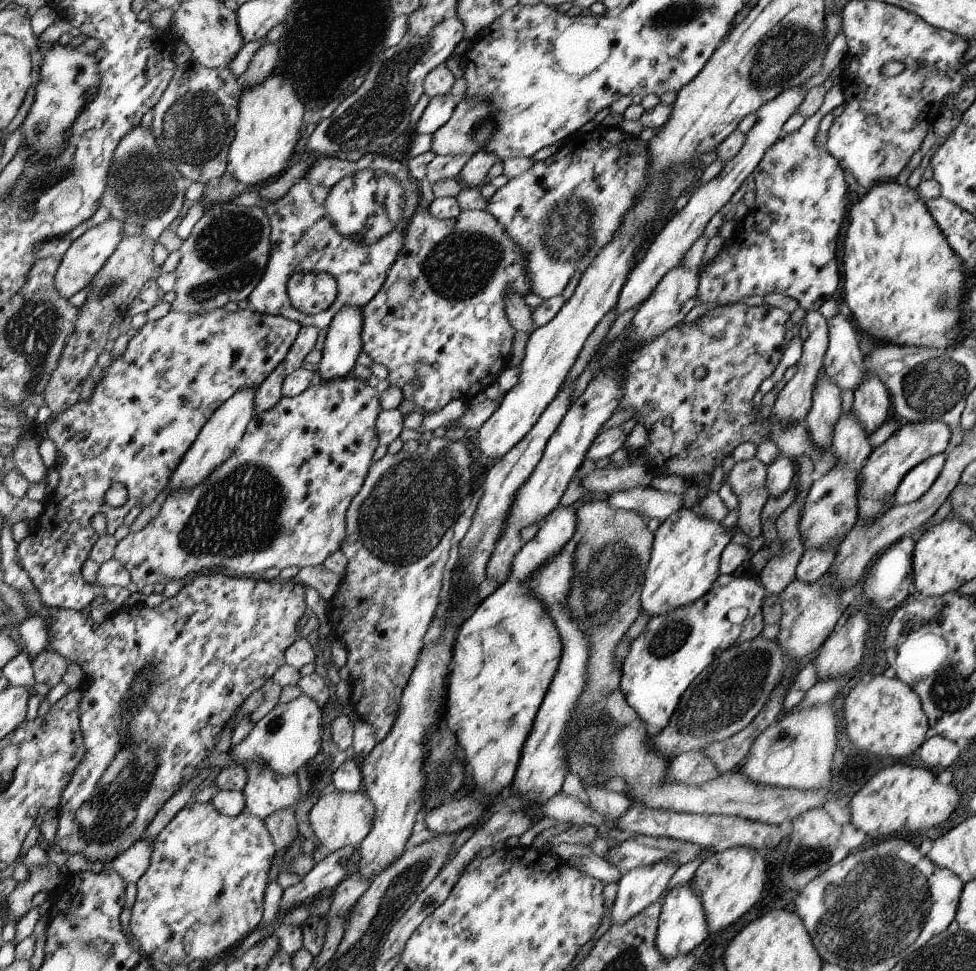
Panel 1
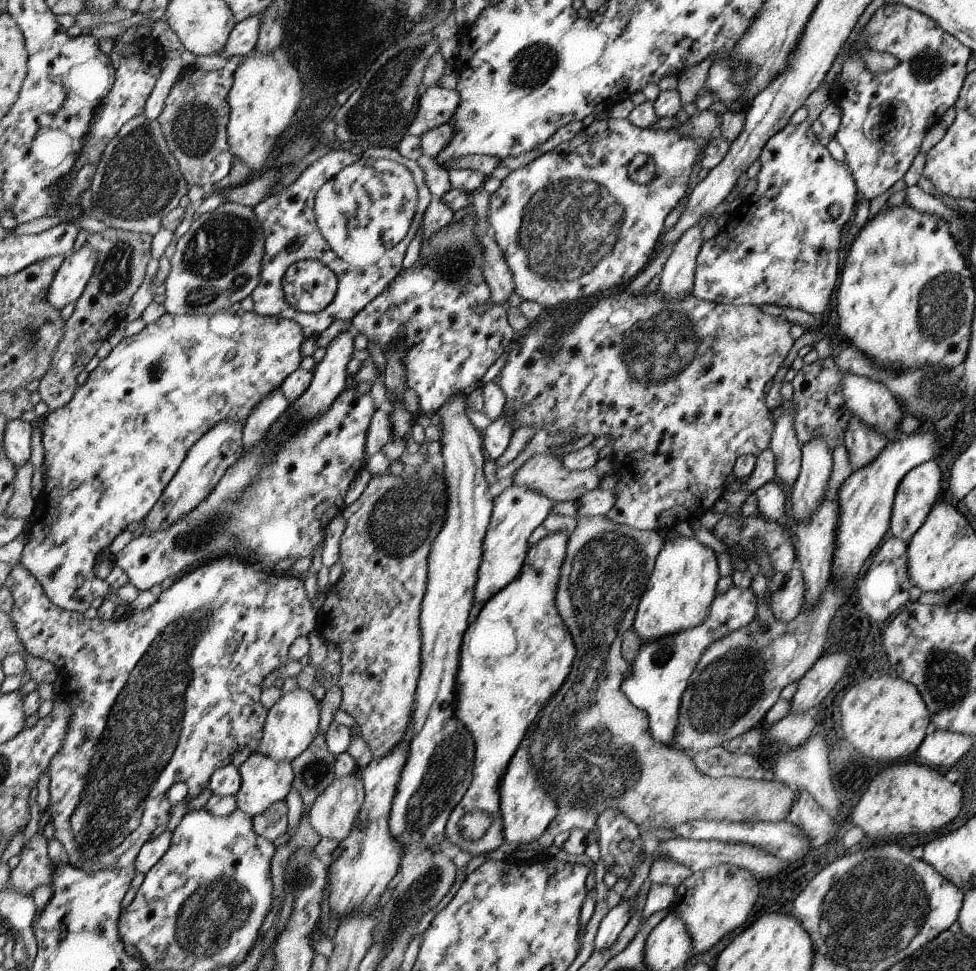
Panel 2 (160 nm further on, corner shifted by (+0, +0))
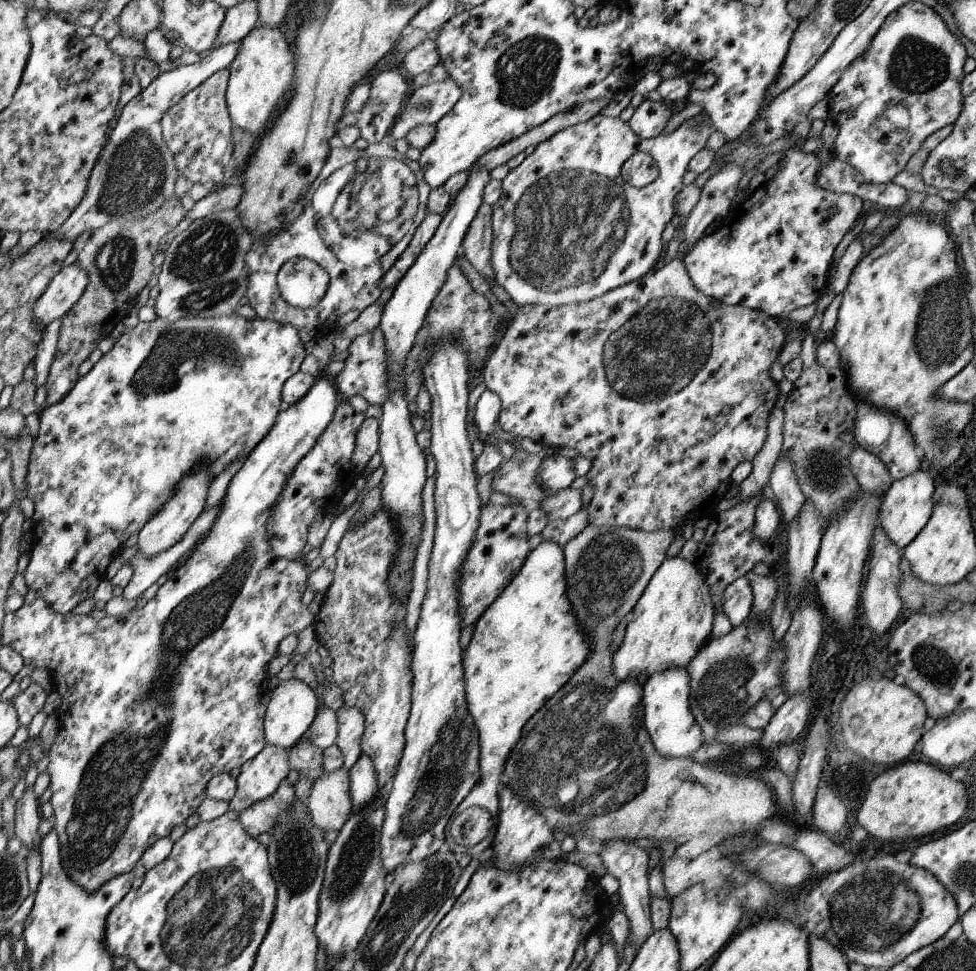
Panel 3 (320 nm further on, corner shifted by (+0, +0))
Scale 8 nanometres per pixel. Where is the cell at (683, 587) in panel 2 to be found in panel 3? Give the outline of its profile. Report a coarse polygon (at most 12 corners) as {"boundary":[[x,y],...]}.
{"boundary":[[667,558],[631,610],[616,680],[687,668],[714,607],[694,562]]}

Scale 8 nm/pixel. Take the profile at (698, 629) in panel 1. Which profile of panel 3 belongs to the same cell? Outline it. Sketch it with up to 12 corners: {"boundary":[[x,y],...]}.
{"boundary":[[689,672],[642,679],[644,726],[660,756],[705,742]]}

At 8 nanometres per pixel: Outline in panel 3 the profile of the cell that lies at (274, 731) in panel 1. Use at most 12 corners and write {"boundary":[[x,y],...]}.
{"boundary":[[279,681],[265,716],[266,742],[288,751],[318,712],[312,687]]}

